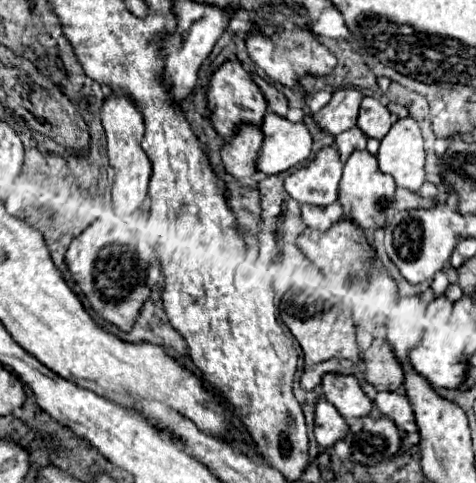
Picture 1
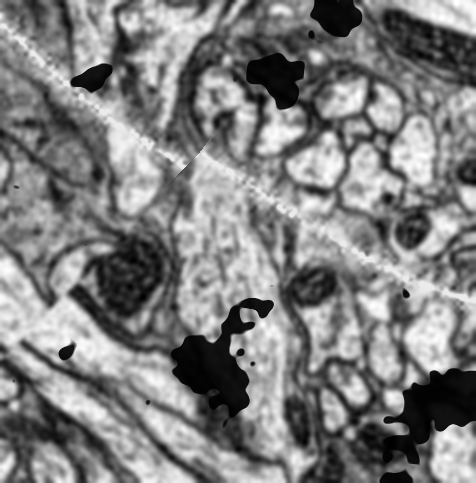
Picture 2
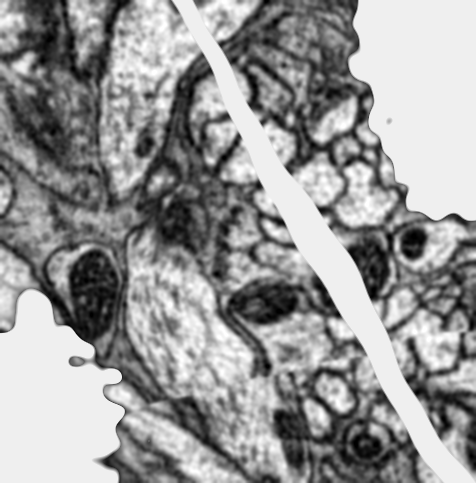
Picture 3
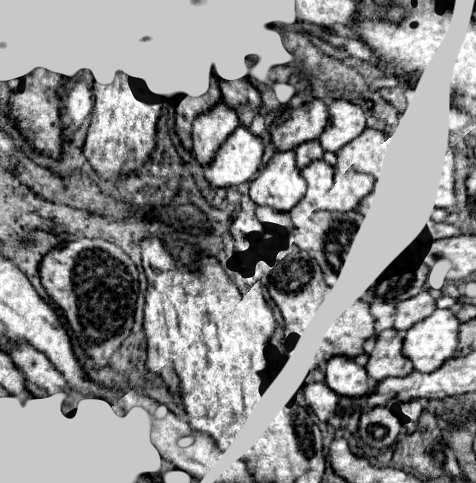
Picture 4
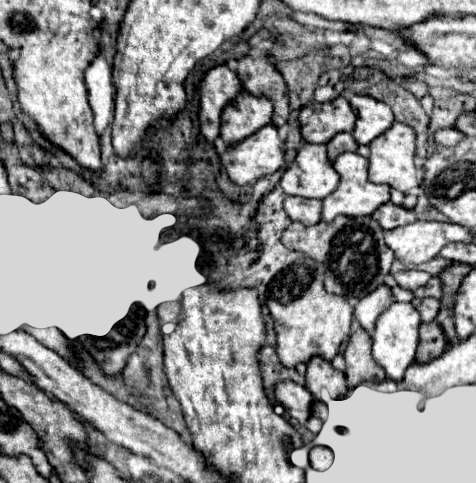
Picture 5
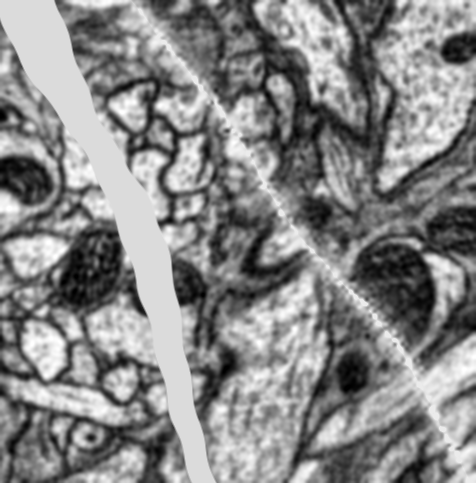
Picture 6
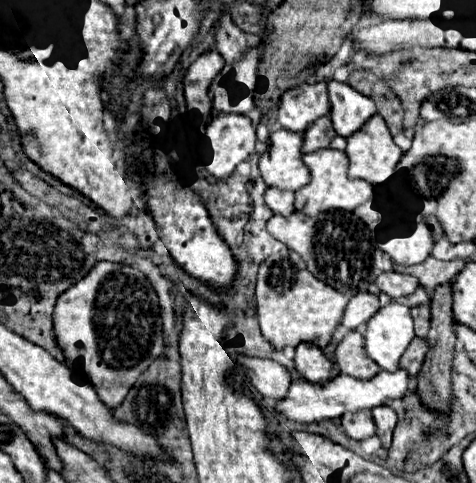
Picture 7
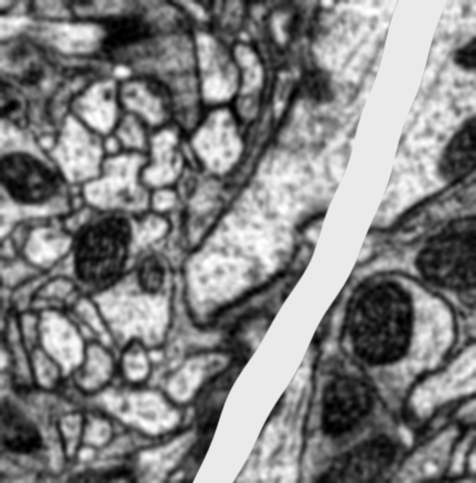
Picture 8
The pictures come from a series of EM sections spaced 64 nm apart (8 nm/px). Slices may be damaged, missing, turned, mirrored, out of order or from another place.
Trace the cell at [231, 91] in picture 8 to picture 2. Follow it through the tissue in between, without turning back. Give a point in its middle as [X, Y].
[240, 134]

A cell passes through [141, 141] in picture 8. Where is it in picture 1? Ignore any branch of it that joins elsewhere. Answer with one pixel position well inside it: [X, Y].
[355, 139]

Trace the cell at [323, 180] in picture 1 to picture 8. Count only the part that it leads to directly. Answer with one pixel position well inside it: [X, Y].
[164, 167]

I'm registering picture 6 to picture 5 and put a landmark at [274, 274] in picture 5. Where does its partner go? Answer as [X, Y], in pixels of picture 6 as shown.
[195, 274]

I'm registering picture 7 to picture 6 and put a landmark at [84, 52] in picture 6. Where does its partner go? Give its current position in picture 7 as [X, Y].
[401, 60]

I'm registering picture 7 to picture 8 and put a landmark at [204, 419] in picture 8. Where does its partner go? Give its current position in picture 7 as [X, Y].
[258, 436]

